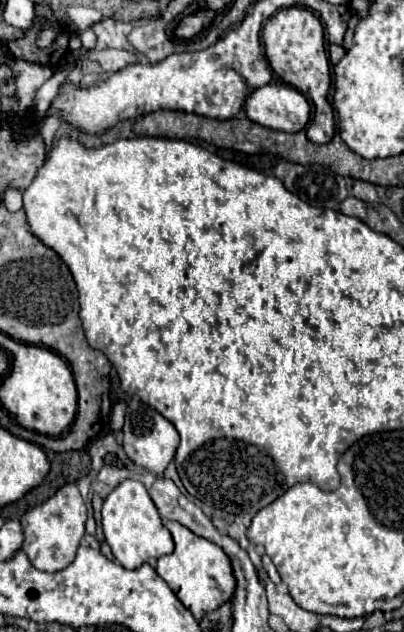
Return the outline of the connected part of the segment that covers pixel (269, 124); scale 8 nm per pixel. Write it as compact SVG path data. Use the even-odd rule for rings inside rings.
M266 84L252 90L244 104L244 112L260 126L282 132L298 132L308 124L310 104L292 86Z

